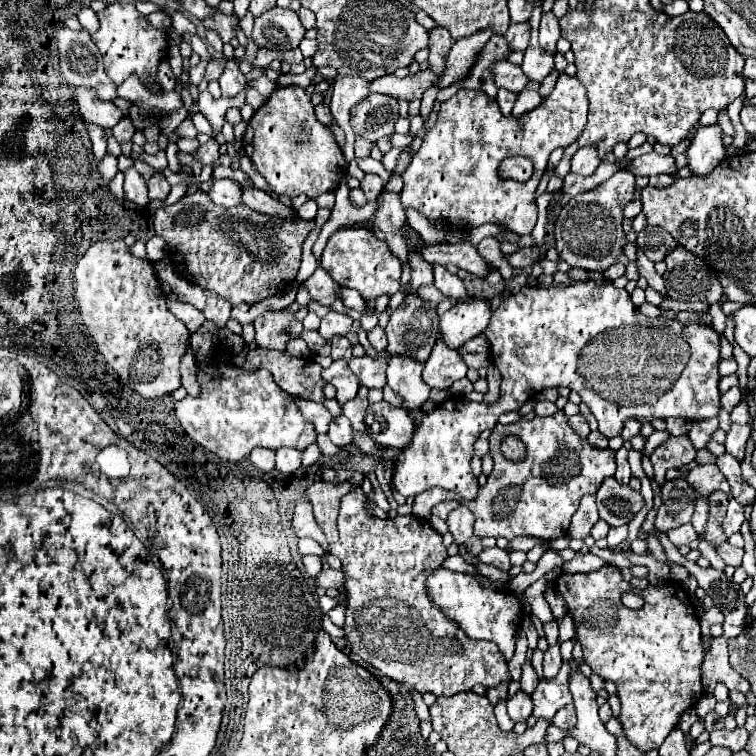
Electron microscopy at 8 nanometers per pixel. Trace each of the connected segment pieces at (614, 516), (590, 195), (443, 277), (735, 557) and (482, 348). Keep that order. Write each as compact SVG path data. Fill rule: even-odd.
M606 479L596 493L600 519L612 527L626 525L644 507L644 499L630 485L620 485L616 479Z
M616 171L606 183L598 185L592 191L586 191L572 199L560 213L554 225L554 237L556 237L556 251L562 261L566 261L570 267L580 267L584 271L606 271L608 267L622 263L628 265L630 259L624 255L626 233L622 229L624 221L624 207L634 199L636 191L636 177Z
M434 265L434 285L440 289L442 295L446 295L450 299L456 299L456 301L468 299L464 283L458 279L458 275L448 273L444 265Z
M722 543L716 551L718 551L718 555L726 561L726 565L740 567L740 563L742 563L742 555L744 555L744 549L734 547L734 545L730 545L730 543Z
M482 333L482 335L478 335L478 337L474 337L474 339L470 339L460 351L470 351L470 353L486 353L490 347L488 347L488 339L486 339L486 335Z

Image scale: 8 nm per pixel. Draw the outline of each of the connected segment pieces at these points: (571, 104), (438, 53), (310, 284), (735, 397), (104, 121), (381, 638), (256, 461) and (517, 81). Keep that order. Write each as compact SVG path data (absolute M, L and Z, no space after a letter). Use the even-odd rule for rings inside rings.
M560 75L556 81L554 91L532 111L524 113L520 119L514 117L504 117L500 113L500 107L494 99L490 99L484 91L470 91L462 89L454 97L442 103L438 111L438 121L436 125L426 133L422 139L420 151L414 155L412 163L404 171L404 191L400 193L402 205L404 207L414 207L420 213L424 213L430 223L434 223L438 217L448 221L450 225L464 229L464 227L478 227L484 223L506 223L510 231L516 231L518 235L526 235L534 229L536 217L538 217L538 207L536 207L536 189L538 183L546 171L548 157L556 147L566 147L572 141L576 141L586 125L586 113L588 113L588 103L586 103L586 89L576 77ZM524 155L532 159L534 163L534 175L526 183L518 181L502 181L498 177L498 165L500 159L504 157L516 157Z
M436 25L436 27L430 31L430 41L428 41L428 49L430 49L428 61L430 61L432 71L442 73L442 69L446 67L444 59L446 59L448 51L450 51L450 45L452 45L452 37L450 37L450 33L446 31L446 27L438 27L438 25Z
M318 267L314 271L314 275L306 279L306 287L308 287L312 299L324 307L330 307L334 303L334 285L336 283L330 279L330 275L322 267Z
M738 387L730 388L722 395L722 409L726 409L728 413L732 413L732 409L742 401L742 392Z
M76 87L76 89L72 89L72 93L74 93L74 101L76 101L82 117L88 123L100 125L104 129L112 129L122 119L122 111L110 101L100 101L94 89Z
M360 487L342 497L338 515L340 539L332 545L332 555L338 555L342 559L342 571L346 575L348 605L344 631L352 651L382 675L414 687L418 693L430 691L434 695L456 695L470 691L476 683L484 687L496 687L502 681L510 681L508 663L502 657L498 645L492 641L472 641L470 637L466 637L462 629L446 621L442 611L434 607L426 595L426 577L430 575L430 571L442 567L448 557L442 535L436 533L426 519L418 519L414 515L396 519L370 517L366 515L364 503L366 497Z
M254 449L250 455L252 465L256 465L262 471L272 471L274 469L274 451L272 449Z
M498 61L494 63L492 67L492 73L494 73L494 81L498 87L504 87L508 91L514 91L514 93L520 93L526 89L528 81L526 75L522 73L522 69L510 61Z

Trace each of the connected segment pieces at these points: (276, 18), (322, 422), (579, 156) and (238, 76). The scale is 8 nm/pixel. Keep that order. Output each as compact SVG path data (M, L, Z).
M274 7L254 19L252 41L258 49L288 51L298 47L304 33L306 31L294 11Z
M296 399L296 405L298 405L298 409L302 411L302 415L316 425L316 431L318 431L318 433L326 433L326 431L328 431L330 419L334 419L334 417L330 415L330 411L328 411L322 403Z
M582 147L572 157L572 171L582 177L592 175L598 165L600 165L600 157L598 151L594 151L594 147Z
M228 61L228 63L226 63L226 69L224 69L222 77L218 79L218 83L220 83L220 89L222 89L222 97L234 97L234 95L238 95L240 91L244 91L246 79L244 79L244 75L240 73L236 61Z

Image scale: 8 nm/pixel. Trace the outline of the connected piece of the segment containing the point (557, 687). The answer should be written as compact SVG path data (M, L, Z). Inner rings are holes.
M562 661L560 673L554 679L540 679L532 701L534 701L534 717L544 717L552 721L558 709L562 709L566 703L572 703L572 695L568 691L568 673L570 673L570 661Z

